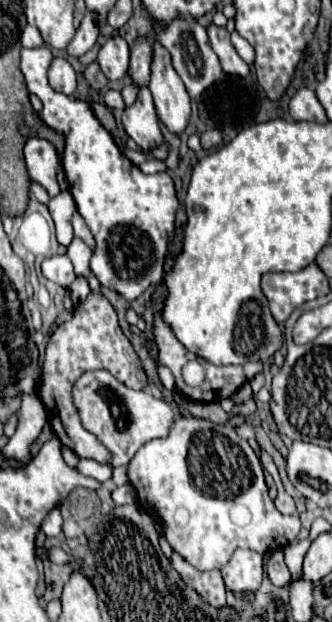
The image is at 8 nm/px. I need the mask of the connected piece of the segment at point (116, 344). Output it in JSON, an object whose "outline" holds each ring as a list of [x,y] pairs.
{"outline":[[[92,275],[92,277],[88,277],[88,283],[92,287],[92,293],[88,295],[88,299],[74,311],[72,319],[64,321],[56,327],[56,331],[52,333],[52,337],[46,345],[46,355],[44,355],[44,363],[40,369],[38,397],[46,407],[48,423],[52,427],[52,431],[66,447],[70,447],[78,457],[90,457],[100,463],[106,463],[110,455],[108,455],[106,447],[96,439],[96,435],[88,433],[82,427],[82,423],[76,415],[76,407],[72,405],[72,399],[70,399],[70,389],[72,389],[74,381],[90,369],[106,369],[114,377],[118,377],[120,383],[124,383],[132,389],[142,389],[146,385],[146,373],[144,373],[130,341],[126,339],[126,335],[120,329],[114,307],[106,301],[106,297],[94,293],[94,289],[100,285],[98,279]]]}

